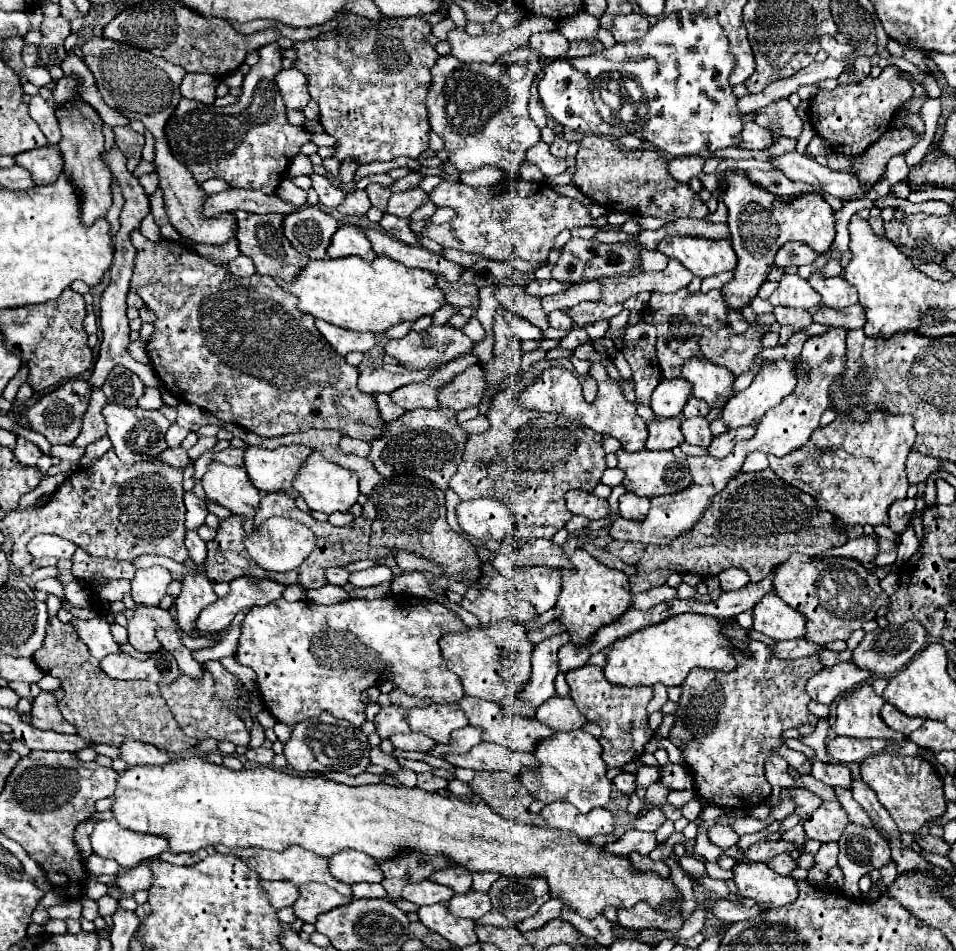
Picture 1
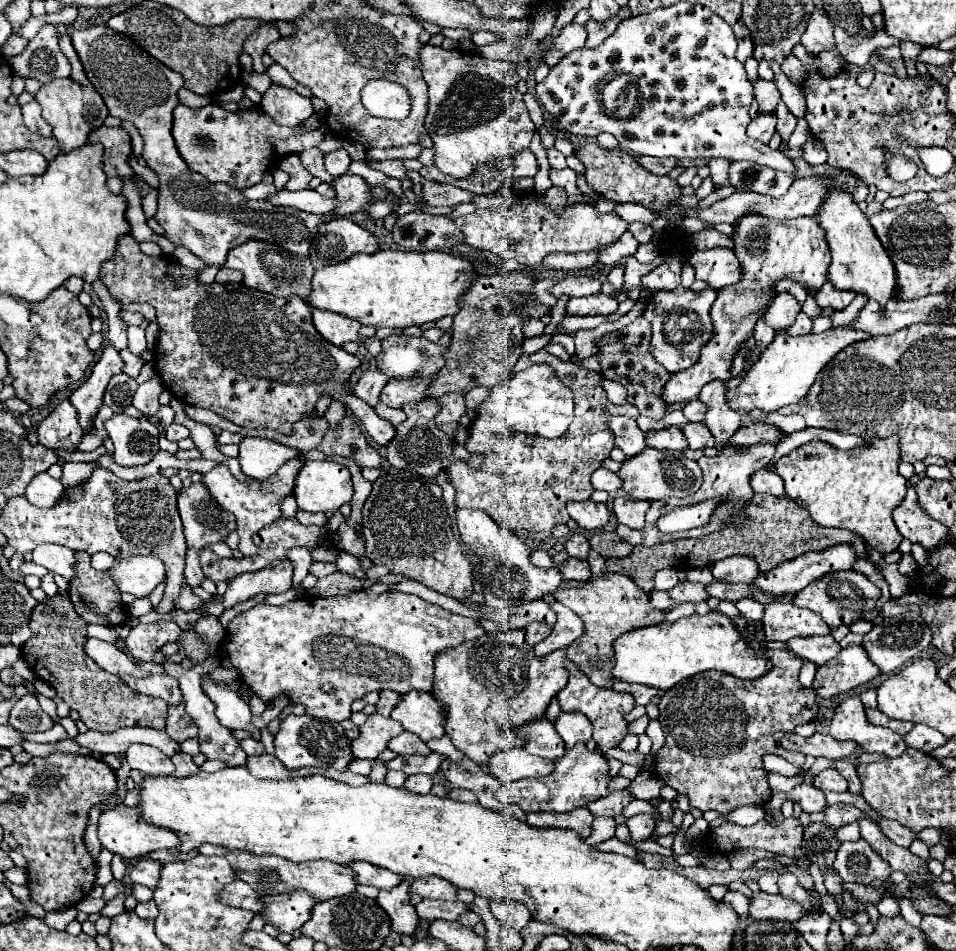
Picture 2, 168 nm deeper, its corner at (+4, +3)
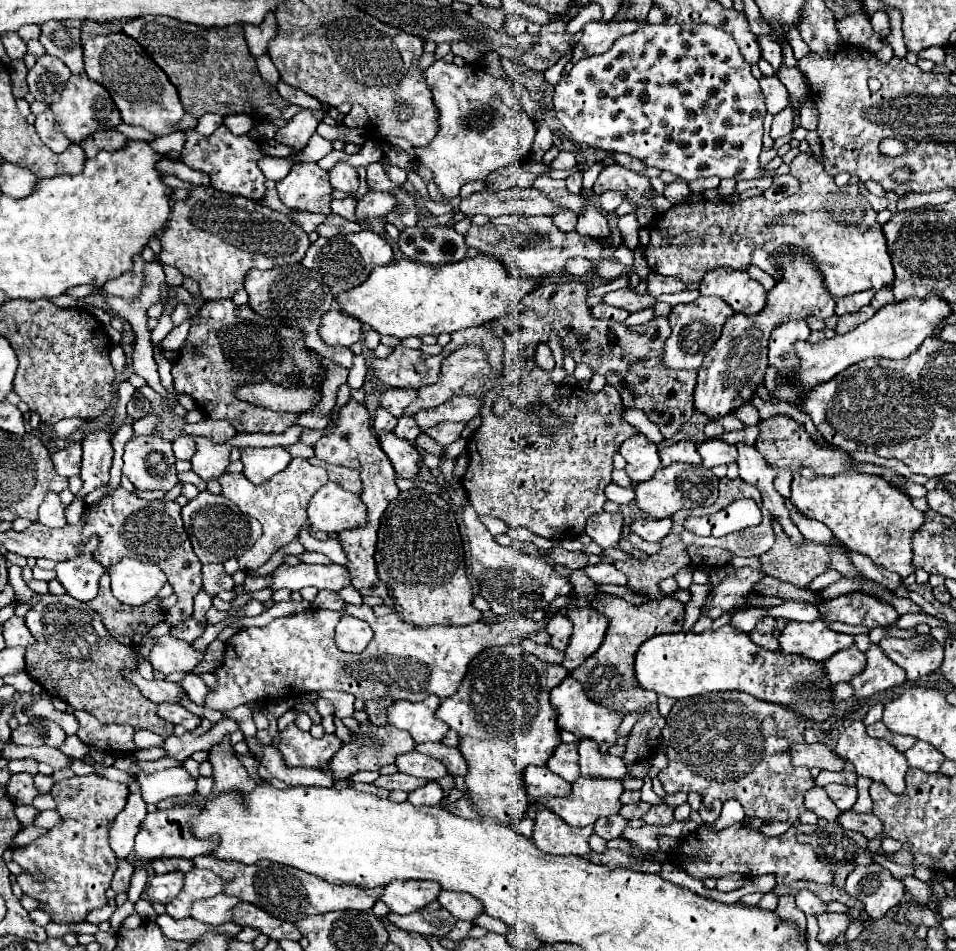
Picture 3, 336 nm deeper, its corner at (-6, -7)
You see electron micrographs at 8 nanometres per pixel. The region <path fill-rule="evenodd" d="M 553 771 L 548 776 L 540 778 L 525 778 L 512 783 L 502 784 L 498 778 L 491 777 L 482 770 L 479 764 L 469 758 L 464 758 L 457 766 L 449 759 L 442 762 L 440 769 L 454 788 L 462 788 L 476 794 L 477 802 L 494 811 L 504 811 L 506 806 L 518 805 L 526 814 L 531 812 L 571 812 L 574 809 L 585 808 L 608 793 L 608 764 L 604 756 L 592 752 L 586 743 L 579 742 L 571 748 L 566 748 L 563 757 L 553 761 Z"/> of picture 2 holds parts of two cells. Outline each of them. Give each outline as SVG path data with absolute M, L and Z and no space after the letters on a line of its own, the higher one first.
M579 742L571 748L566 748L563 757L553 761L553 771L548 776L540 778L525 778L512 783L503 784L496 794L505 806L518 805L526 814L531 812L571 812L574 809L585 808L608 793L608 764L604 756L592 752L586 743Z
M464 758L457 766L451 764L449 759L442 762L440 769L446 779L454 788L462 788L476 794L477 802L494 811L504 811L506 806L497 800L496 794L503 787L498 778L491 777L487 771L482 770L479 764L469 758Z

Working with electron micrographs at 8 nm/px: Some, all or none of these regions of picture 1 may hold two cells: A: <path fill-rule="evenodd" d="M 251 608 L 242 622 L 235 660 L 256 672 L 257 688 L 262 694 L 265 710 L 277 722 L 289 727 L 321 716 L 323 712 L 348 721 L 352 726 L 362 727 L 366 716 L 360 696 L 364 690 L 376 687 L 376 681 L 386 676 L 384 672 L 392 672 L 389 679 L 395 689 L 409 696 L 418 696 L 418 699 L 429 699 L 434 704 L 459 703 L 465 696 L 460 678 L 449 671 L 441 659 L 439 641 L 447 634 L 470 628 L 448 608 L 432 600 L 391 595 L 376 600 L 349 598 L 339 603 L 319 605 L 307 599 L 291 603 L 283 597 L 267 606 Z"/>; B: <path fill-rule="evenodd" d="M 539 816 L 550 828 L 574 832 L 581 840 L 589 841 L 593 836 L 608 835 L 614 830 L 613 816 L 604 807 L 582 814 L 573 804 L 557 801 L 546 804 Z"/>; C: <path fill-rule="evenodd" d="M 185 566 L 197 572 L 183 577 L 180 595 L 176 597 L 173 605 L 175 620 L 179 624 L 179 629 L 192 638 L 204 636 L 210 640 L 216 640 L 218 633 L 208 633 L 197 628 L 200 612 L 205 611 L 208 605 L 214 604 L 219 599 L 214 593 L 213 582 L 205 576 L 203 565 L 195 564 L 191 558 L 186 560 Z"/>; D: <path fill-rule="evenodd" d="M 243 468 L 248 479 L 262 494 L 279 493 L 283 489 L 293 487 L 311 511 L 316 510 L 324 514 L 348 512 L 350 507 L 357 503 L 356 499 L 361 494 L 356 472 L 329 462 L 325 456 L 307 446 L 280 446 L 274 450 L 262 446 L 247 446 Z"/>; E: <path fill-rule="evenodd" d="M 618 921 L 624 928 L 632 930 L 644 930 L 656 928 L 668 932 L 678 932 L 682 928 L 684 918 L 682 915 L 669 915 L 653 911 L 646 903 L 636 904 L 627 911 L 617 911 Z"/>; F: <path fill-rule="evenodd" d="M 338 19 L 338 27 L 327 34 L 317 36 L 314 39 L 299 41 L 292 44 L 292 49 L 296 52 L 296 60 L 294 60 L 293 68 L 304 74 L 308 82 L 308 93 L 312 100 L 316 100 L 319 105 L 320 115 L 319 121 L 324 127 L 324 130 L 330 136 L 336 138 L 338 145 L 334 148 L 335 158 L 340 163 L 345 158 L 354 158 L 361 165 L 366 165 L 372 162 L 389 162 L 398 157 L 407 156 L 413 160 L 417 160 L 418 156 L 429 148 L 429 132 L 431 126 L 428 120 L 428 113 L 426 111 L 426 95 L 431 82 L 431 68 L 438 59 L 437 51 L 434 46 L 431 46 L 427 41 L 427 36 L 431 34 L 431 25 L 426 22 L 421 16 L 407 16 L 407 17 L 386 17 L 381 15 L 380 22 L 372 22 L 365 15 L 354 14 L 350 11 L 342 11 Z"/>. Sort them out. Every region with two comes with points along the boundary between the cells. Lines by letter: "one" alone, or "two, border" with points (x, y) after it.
A: one
B: one
C: one
D: two, border (313, 451), (297, 469), (292, 480), (293, 486)
E: one
F: one

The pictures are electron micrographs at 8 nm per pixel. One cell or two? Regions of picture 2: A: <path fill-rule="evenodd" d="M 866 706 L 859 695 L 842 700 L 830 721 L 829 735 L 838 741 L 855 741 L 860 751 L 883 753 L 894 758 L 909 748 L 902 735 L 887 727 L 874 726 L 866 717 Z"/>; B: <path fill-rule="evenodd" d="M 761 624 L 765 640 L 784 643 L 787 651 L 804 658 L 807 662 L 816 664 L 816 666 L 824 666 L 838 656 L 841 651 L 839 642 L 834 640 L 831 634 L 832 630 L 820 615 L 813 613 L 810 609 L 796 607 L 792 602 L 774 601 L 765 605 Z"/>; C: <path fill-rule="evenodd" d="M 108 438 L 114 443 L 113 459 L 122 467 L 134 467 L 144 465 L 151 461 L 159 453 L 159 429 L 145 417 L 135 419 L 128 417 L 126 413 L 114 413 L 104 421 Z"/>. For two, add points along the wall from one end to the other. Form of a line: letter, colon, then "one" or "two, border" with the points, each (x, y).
A: one
B: two, border (830, 634), (794, 636), (785, 644)
C: one

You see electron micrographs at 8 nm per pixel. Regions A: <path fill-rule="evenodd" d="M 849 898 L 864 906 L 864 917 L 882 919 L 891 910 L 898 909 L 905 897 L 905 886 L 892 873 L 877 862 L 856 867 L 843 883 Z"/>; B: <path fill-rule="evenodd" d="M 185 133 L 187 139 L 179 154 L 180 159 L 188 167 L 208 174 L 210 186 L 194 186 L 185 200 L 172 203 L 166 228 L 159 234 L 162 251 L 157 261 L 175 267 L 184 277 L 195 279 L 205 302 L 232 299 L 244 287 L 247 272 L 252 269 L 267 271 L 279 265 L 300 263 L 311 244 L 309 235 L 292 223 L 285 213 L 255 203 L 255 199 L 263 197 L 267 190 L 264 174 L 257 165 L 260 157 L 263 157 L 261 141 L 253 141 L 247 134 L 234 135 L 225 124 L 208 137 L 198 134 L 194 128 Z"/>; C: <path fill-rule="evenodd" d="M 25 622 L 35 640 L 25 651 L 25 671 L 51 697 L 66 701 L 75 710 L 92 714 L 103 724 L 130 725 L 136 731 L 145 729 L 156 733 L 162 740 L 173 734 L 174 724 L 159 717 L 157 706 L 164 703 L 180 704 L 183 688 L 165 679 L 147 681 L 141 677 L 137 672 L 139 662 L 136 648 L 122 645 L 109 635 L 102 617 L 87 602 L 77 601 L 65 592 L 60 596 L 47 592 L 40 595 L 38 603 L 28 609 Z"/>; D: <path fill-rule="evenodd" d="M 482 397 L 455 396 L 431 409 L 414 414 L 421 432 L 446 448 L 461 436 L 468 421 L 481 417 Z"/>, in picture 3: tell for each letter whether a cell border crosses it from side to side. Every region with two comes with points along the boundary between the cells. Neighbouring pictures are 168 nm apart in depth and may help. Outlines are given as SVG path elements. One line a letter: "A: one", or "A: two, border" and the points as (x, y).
A: one
B: two, border (210, 186), (217, 190), (243, 195), (254, 200)
C: two, border (136, 671), (125, 670), (122, 674), (156, 706)
D: two, border (465, 423), (442, 421), (422, 431)

